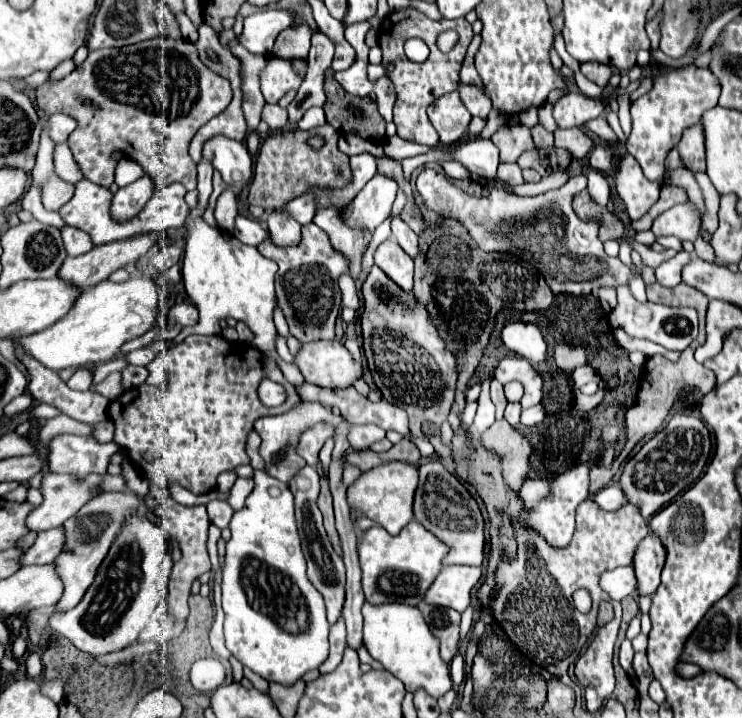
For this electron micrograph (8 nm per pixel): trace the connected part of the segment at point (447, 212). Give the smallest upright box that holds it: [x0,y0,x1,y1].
[417,169,631,295]

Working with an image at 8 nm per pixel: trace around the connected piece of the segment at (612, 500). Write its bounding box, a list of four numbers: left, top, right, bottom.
[591,483,629,511]

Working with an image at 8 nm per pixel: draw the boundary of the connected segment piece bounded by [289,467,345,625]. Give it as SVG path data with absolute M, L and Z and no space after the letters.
M303 467L291 481L289 489L295 495L295 517L297 517L297 527L301 535L301 545L303 553L307 559L307 577L315 585L315 589L323 595L325 607L327 607L327 619L329 625L335 625L337 619L343 613L345 605L345 563L343 559L335 553L321 521L321 511L317 509L317 495L319 495L319 475L315 467Z

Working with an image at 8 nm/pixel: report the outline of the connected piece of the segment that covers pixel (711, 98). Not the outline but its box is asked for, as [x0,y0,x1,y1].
[627,65,719,184]

